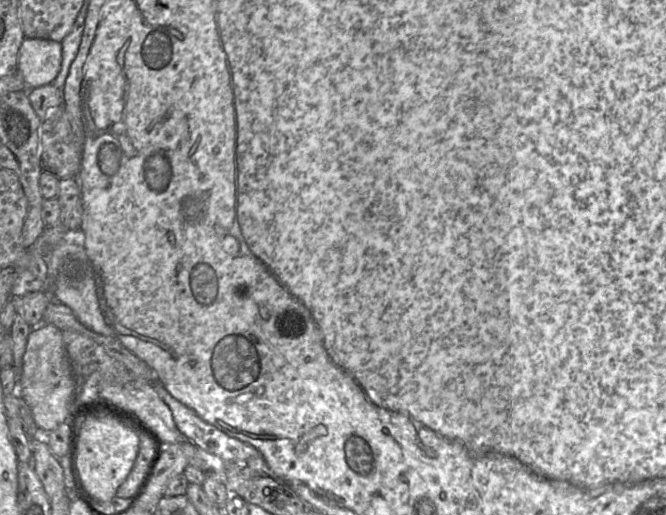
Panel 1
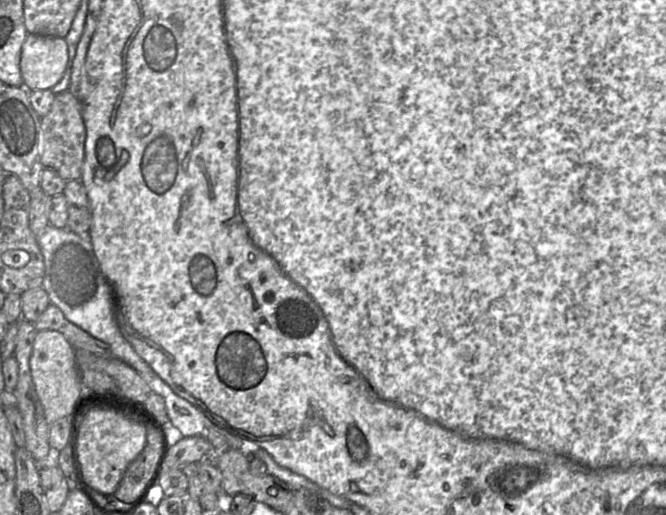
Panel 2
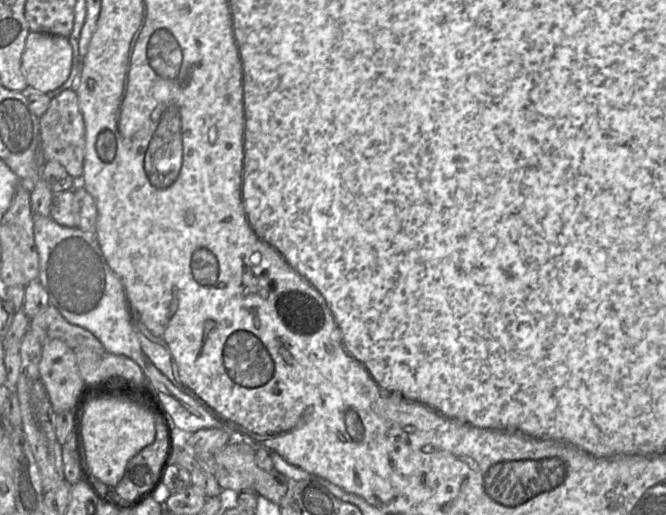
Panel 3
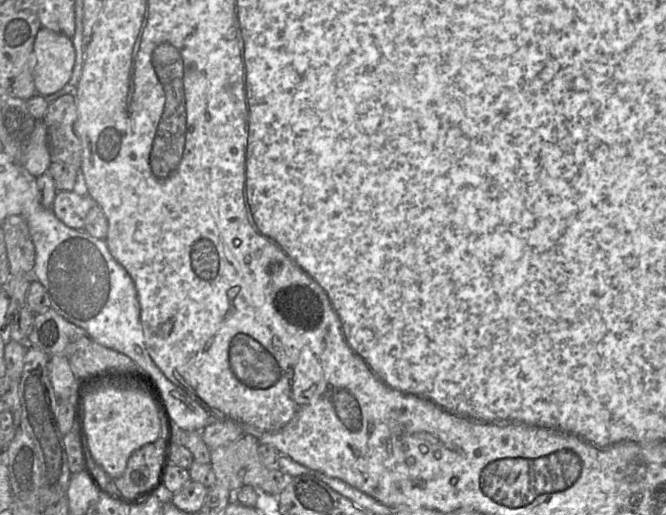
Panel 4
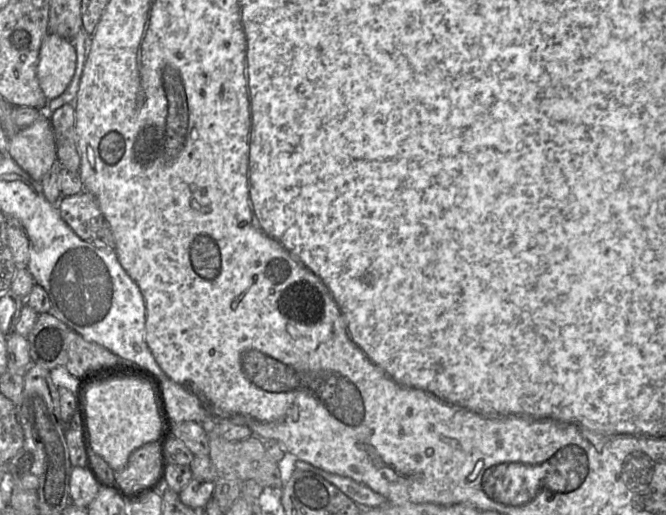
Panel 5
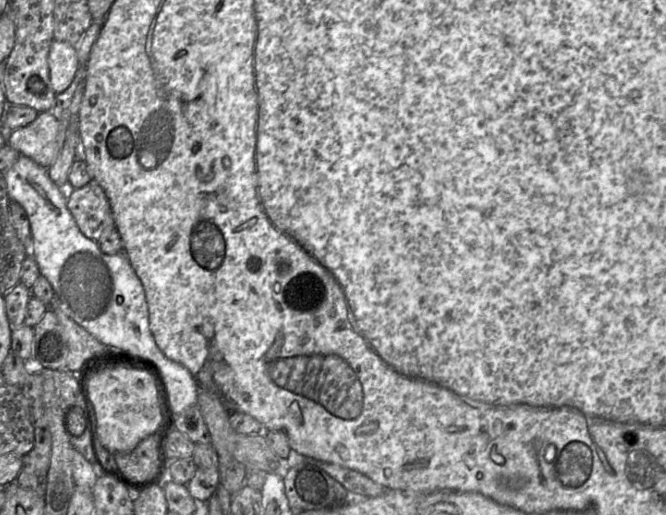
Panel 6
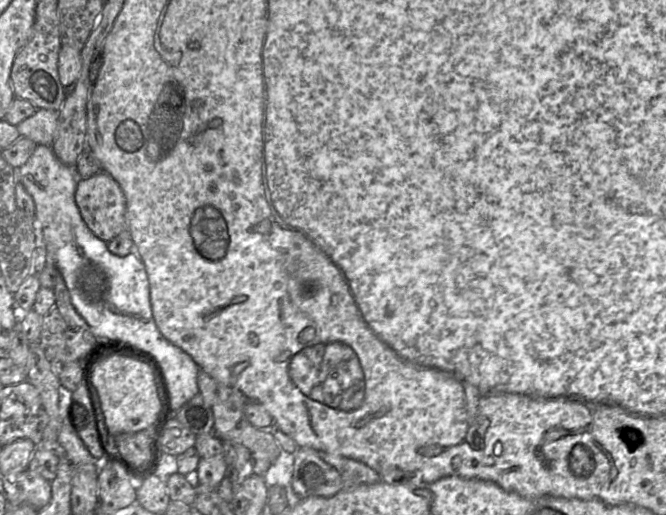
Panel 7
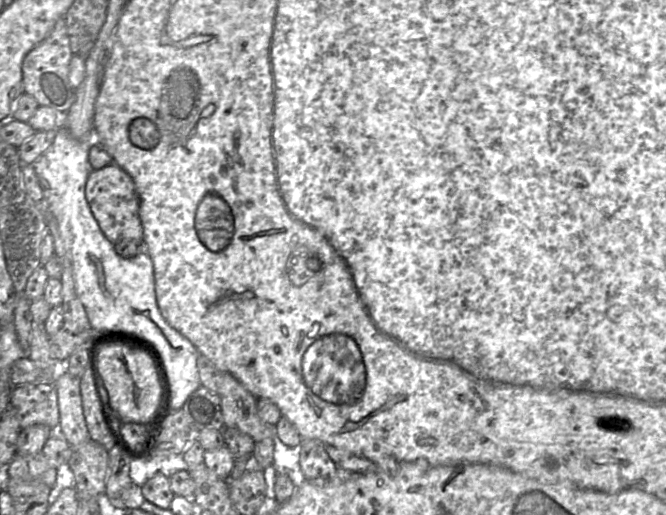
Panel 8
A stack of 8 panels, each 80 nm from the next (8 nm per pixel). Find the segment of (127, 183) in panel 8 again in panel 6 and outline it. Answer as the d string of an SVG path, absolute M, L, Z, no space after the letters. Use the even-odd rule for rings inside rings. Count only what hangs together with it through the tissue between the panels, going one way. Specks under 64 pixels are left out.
M94 180L72 191L67 208L80 231L91 240L98 242L105 232L117 229L107 195Z

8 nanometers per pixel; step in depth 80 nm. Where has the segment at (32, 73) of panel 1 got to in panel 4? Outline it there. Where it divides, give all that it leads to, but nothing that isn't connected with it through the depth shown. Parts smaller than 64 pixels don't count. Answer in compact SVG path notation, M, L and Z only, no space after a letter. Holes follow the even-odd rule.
M42 28L34 42L33 78L37 94L50 96L71 79L75 48L72 39Z

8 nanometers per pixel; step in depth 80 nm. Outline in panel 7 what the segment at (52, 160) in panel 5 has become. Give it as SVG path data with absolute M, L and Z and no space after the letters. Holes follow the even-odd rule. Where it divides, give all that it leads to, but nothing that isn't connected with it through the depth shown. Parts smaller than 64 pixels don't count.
M37 109L31 117L16 127L21 137L30 139L37 145L51 146L58 129L58 112Z

